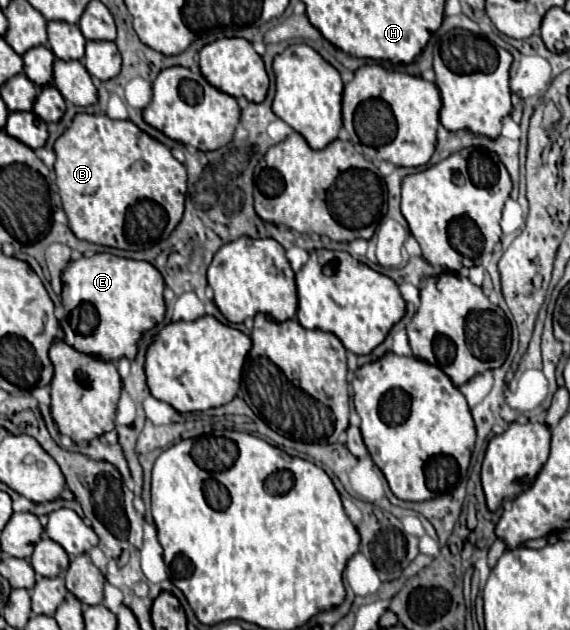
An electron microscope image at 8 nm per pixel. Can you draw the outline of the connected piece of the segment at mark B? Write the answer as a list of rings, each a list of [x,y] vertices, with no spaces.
[[[78,113],[72,127],[54,143],[54,151],[62,207],[78,239],[114,249],[142,251],[162,241],[166,225],[170,237],[182,221],[186,169],[172,157],[168,147],[142,133],[132,121]]]

